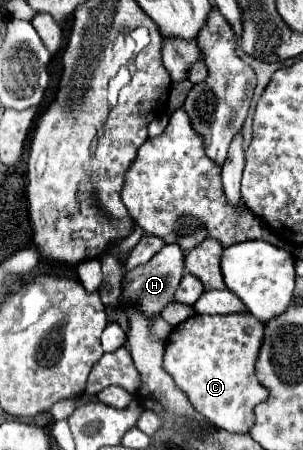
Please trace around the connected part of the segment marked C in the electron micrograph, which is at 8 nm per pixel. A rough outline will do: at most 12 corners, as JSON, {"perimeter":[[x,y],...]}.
{"perimeter":[[195,314],[163,368],[213,426],[247,434],[267,398],[265,326]]}

